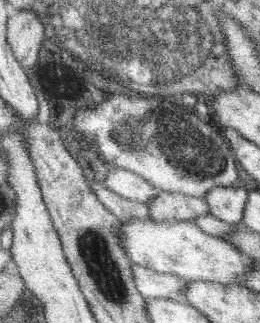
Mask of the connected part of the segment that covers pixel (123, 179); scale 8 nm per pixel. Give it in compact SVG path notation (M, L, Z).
M111 166L105 184L121 196L141 200L141 202L149 202L149 199L159 195L159 189L147 179L141 178L141 175L137 175L135 171L127 171L122 167Z

